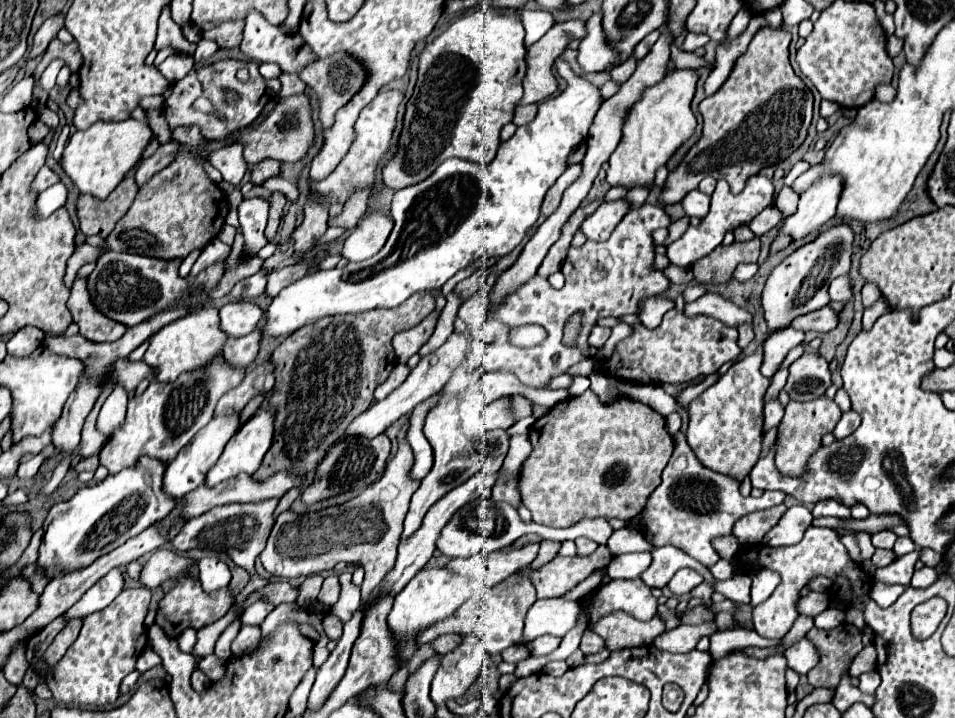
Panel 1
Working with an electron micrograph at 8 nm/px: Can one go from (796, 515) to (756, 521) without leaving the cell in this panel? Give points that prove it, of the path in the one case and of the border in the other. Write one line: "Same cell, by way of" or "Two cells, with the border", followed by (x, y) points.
Two cells, with the border (760, 545), (763, 536), (765, 536), (765, 534), (767, 534), (769, 530), (772, 530), (779, 523), (779, 520), (783, 517), (783, 514), (788, 509)

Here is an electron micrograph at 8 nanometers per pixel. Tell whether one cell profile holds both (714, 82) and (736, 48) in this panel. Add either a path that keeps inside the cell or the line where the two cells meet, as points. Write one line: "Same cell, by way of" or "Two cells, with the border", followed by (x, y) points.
Same cell, by way of (725, 65)

